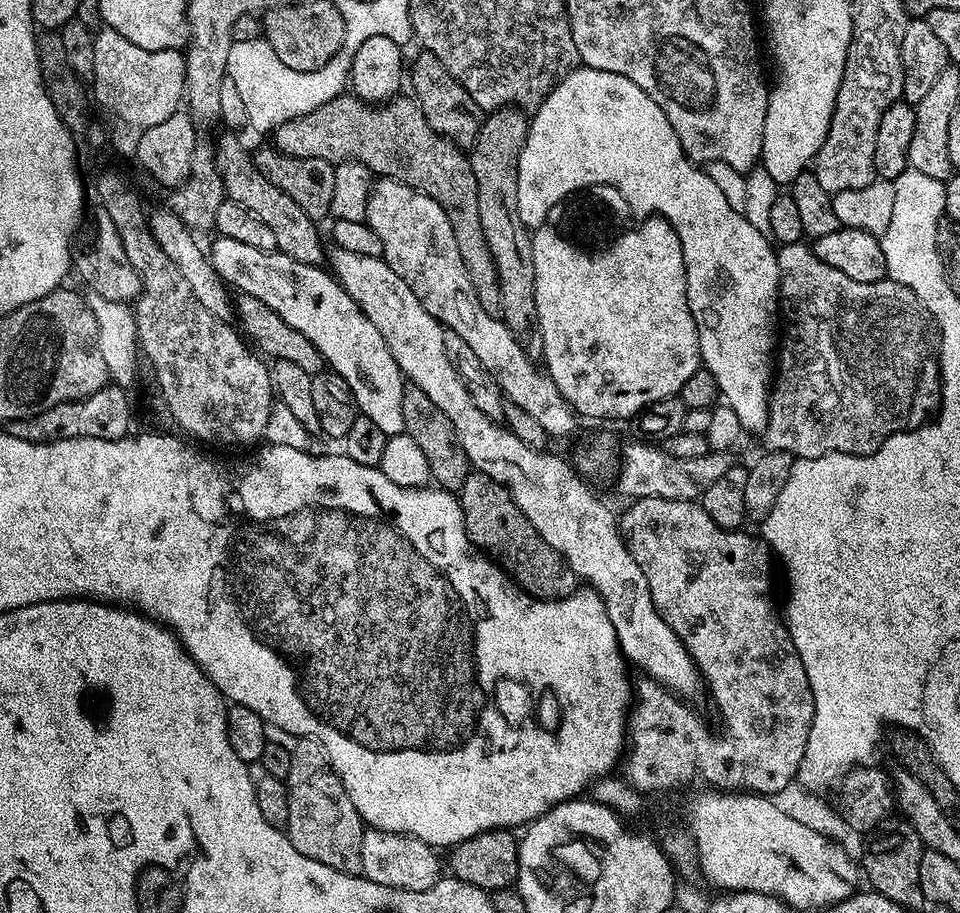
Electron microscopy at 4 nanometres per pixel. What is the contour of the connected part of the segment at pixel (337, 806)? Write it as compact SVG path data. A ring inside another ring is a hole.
M309 736L297 739L286 783L290 798L286 835L294 850L339 872L362 873L362 838L366 831L364 819L358 810L354 810L354 802L350 802L350 794L346 794L346 786L342 786L317 740Z

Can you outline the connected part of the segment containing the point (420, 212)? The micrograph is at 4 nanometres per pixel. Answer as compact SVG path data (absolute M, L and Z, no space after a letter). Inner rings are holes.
M380 178L375 181L368 199L366 223L382 241L383 259L414 290L418 302L426 306L428 313L447 331L458 334L462 342L474 350L478 362L494 374L507 403L522 406L531 414L550 438L568 436L576 428L577 413L562 398L558 386L548 377L547 371L538 367L537 361L522 350L516 336L504 325L500 316L491 316L482 310L478 294L474 294L474 282L466 274L462 254L458 254L458 241L454 239L454 226L446 218L446 210L417 188L397 180Z

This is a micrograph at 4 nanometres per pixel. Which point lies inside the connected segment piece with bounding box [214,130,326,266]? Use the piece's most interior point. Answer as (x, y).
(295, 233)

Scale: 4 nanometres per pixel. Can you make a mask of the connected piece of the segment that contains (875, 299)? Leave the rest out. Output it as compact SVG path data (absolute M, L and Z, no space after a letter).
M780 244L776 257L780 271L780 295L778 308L788 319L788 329L783 329L782 343L778 348L778 363L774 368L774 379L770 389L768 406L768 425L762 433L762 440L768 443L769 449L777 452L789 452L794 458L818 458L822 454L841 452L847 456L870 456L879 453L882 442L899 432L909 432L925 423L940 406L940 354L938 351L938 336L934 331L933 321L924 310L924 305L914 294L914 290L905 284L899 284L890 279L876 282L856 282L842 270L827 265L815 256L808 244Z

